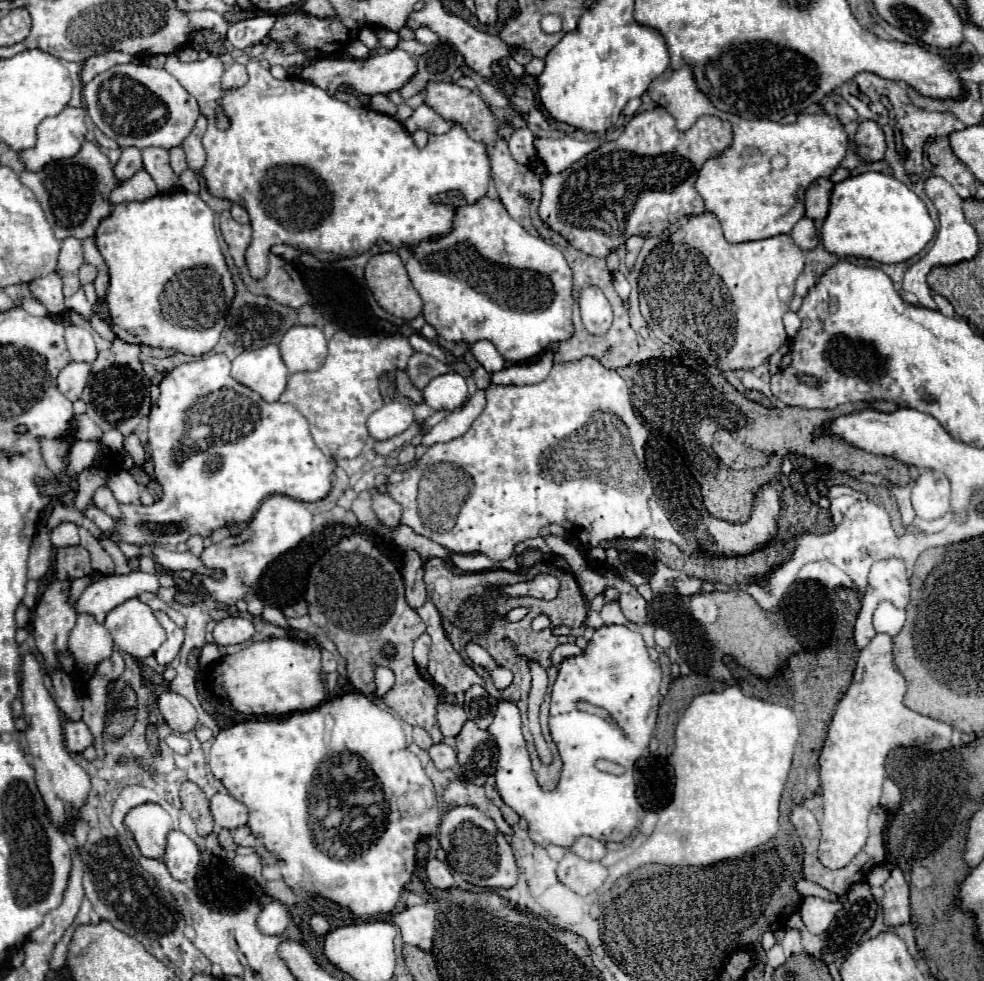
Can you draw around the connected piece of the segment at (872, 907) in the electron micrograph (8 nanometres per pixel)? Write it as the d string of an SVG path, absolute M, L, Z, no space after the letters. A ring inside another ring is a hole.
M858 882L856 886L852 886L852 888L848 890L848 894L846 894L846 904L840 908L838 918L836 918L836 924L832 924L824 934L816 936L816 934L812 934L812 932L808 932L798 912L794 912L794 914L788 918L786 930L798 930L798 932L802 934L802 946L804 946L804 950L806 950L810 956L814 956L814 958L818 958L818 960L830 964L830 962L834 962L834 960L844 958L844 956L860 942L862 934L872 926L872 922L874 922L874 918L876 918L876 910L878 910L878 906L876 906L876 900L874 900L874 896L872 896L872 892L870 892L870 886L868 886L866 882ZM828 954L830 954L830 956L836 954L838 958L826 958Z

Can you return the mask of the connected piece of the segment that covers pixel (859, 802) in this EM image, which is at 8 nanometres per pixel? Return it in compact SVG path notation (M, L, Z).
M876 634L872 642L860 650L856 672L852 686L840 700L832 724L828 728L828 738L820 754L820 784L822 784L822 798L824 798L824 818L820 822L822 840L820 840L820 862L830 868L844 868L866 844L868 838L868 814L874 806L880 804L882 784L886 780L886 756L890 750L896 748L922 748L924 752L940 752L948 750L952 744L952 726L928 716L922 716L904 706L904 694L908 682L894 666L894 642L888 634Z

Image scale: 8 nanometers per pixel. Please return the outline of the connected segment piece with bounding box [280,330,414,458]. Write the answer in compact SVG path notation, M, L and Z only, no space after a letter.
M338 330L334 334L334 338L328 342L328 356L326 356L324 366L314 372L292 374L288 378L286 392L280 396L280 402L296 406L304 414L304 418L310 422L314 442L326 456L356 458L368 440L368 430L366 430L368 416L384 404L384 400L378 392L380 374L384 374L388 370L396 370L396 368L404 370L408 364L408 358L412 354L414 354L412 346L408 344L406 338L400 338L400 336L352 336L344 330Z

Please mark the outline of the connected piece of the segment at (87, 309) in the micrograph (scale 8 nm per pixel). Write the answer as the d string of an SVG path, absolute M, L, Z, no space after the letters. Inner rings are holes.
M80 288L74 296L64 298L64 306L66 306L70 312L76 312L78 316L82 316L86 322L90 322L90 320L92 320L94 310L92 310L92 304L86 300L86 296L84 296L84 290L82 290L82 288Z

